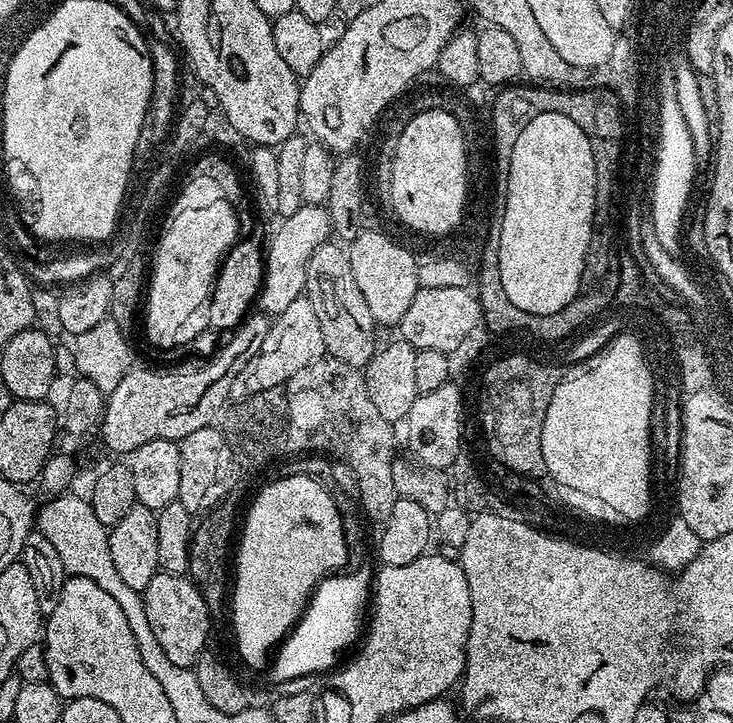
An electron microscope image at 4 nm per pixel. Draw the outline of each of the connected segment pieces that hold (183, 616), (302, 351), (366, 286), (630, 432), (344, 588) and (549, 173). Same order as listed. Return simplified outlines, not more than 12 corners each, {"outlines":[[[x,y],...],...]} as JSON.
{"outlines":[[[158,571],[142,595],[167,657],[192,668],[214,627],[187,575]],[[305,298],[271,321],[231,399],[287,385],[325,355]],[[361,230],[346,251],[376,324],[399,325],[421,289],[417,257]],[[609,339],[546,410],[546,473],[639,522],[654,419],[638,341]],[[374,574],[325,576],[270,664],[327,673],[361,639]],[[566,114],[510,154],[502,287],[532,312],[577,286],[594,154]]]}

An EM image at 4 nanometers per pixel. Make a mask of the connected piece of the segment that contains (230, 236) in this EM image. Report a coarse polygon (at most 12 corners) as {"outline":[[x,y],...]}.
{"outline":[[212,180],[171,201],[142,328],[172,348],[238,239]]}

